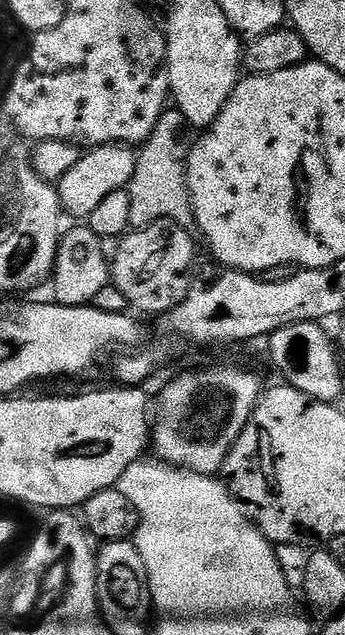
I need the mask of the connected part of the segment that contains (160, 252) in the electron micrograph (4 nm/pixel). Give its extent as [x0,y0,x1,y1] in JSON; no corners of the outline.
[109,217,195,317]

